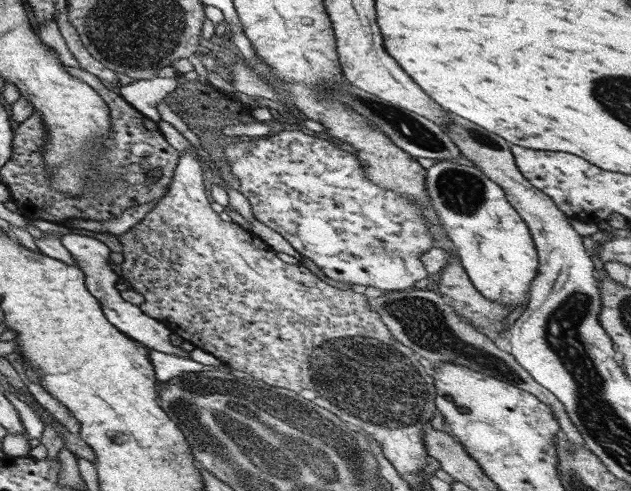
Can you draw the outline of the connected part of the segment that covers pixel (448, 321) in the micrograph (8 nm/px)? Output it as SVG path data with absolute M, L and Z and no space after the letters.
M428 287L423 289L408 288L401 291L382 290L382 295L375 298L367 298L366 304L372 312L378 314L378 318L392 333L398 342L408 347L417 356L422 356L434 366L443 363L453 363L458 367L468 367L470 371L484 374L505 384L515 386L519 390L532 394L541 402L544 402L554 413L559 431L561 431L568 442L584 445L580 434L570 423L562 404L546 388L538 385L526 370L520 367L514 357L504 350L498 349L492 338L480 333L472 325L460 320L456 312L442 295L436 294Z

